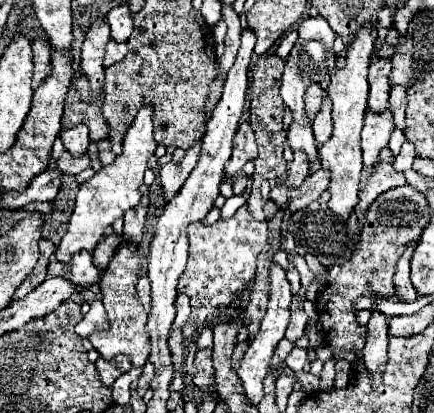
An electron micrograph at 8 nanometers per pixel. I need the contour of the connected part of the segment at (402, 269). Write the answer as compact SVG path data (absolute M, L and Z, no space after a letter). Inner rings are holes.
M408 245L404 255L398 261L398 269L394 275L394 295L398 297L398 301L404 301L404 303L418 299L418 295L410 283L410 257L412 257L412 253L414 253L414 245Z

